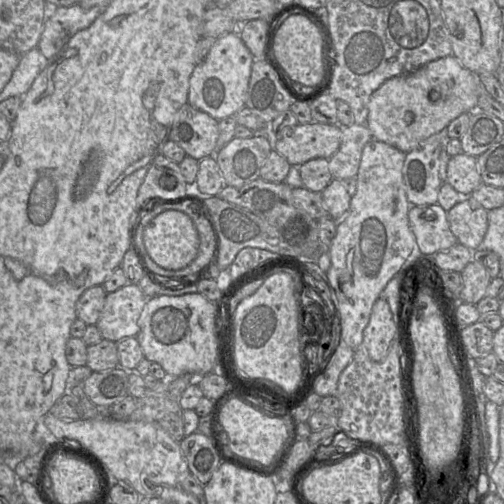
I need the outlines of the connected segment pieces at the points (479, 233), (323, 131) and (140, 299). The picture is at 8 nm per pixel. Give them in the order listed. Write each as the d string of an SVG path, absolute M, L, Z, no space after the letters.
M471 196L462 199L447 211L447 221L457 243L475 251L488 228L487 210Z
M319 122L298 123L290 134L276 137L268 133L271 148L293 166L301 166L315 158L330 159L339 149L342 126Z
M126 284L113 292L107 292L105 303L96 323L104 339L119 342L120 340L139 333L139 318L148 297L138 284Z

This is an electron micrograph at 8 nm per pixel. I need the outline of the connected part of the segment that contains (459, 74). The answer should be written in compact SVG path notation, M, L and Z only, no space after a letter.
M449 55L431 61L411 73L386 80L370 97L366 125L373 139L408 153L430 136L444 131L449 123L459 115L476 111L480 87L478 74L463 67L455 56Z

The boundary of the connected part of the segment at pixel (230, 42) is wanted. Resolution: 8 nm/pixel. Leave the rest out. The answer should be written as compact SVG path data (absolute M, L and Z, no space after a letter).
M237 31L216 38L206 57L197 63L190 80L188 102L218 121L234 115L246 104L252 65L255 57Z

